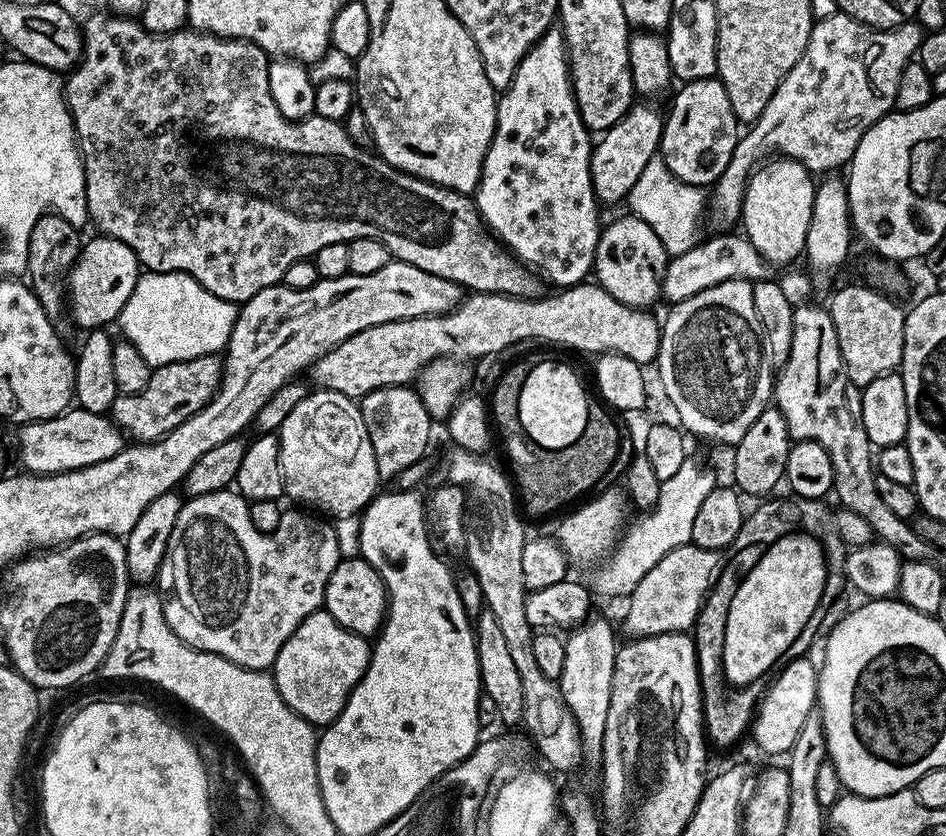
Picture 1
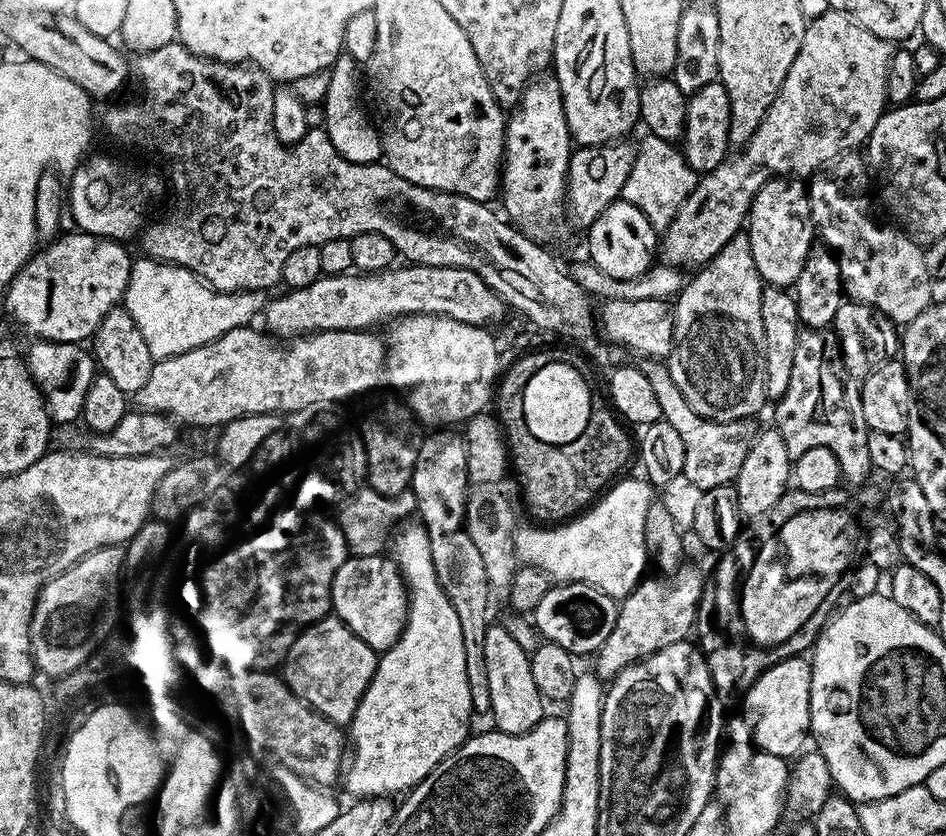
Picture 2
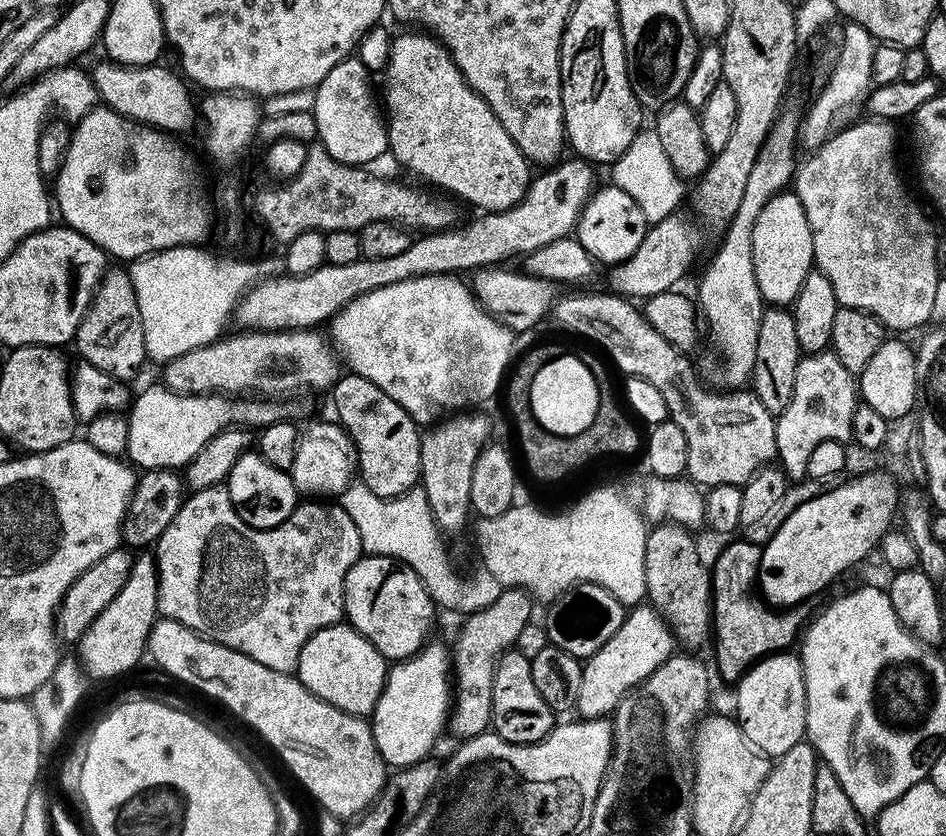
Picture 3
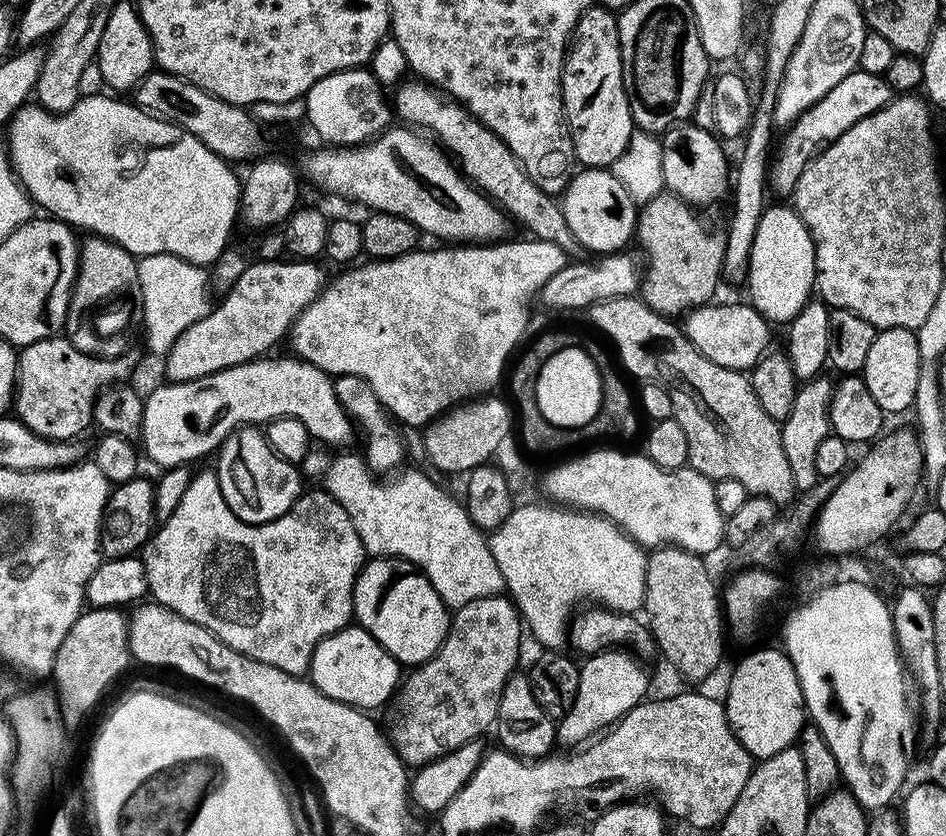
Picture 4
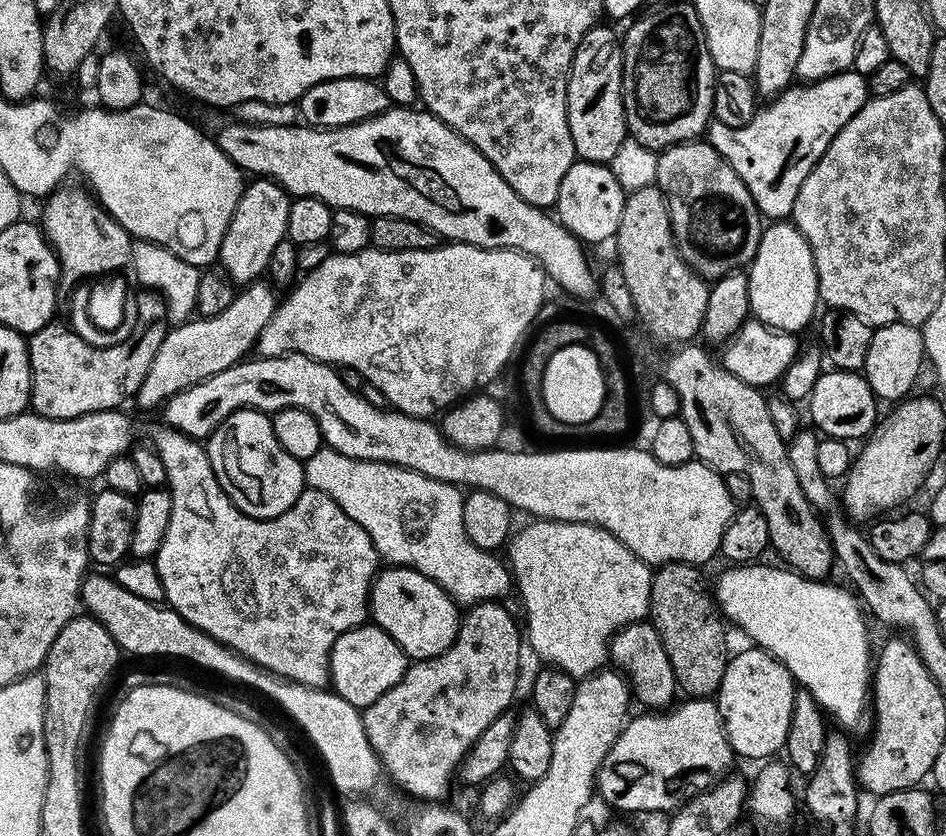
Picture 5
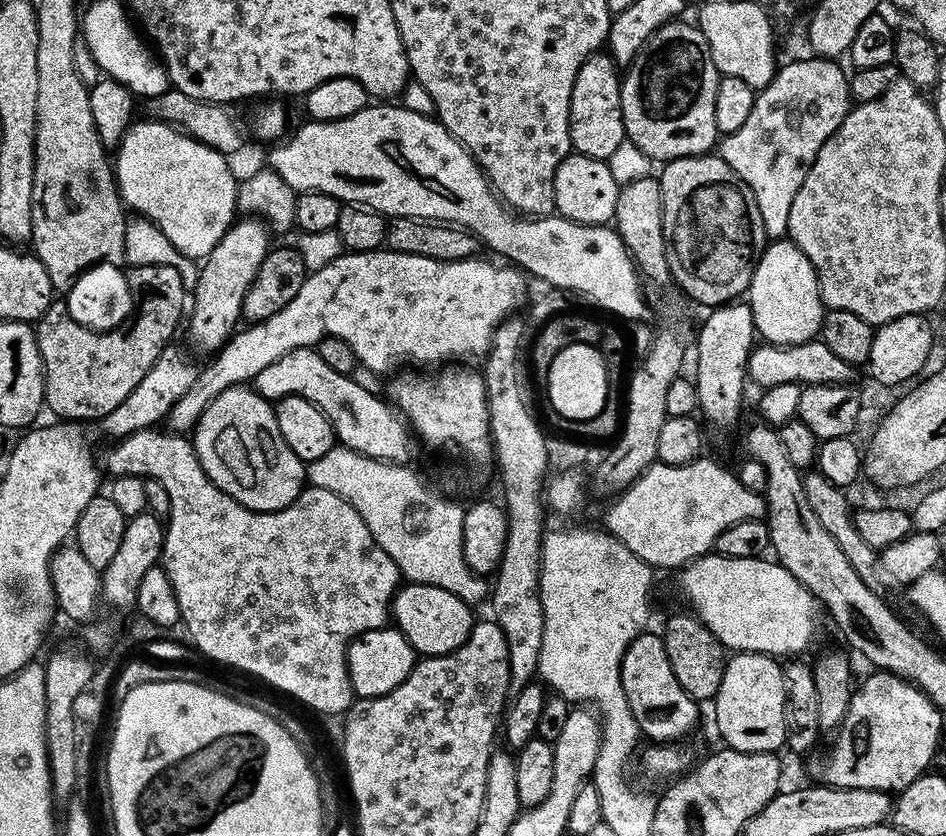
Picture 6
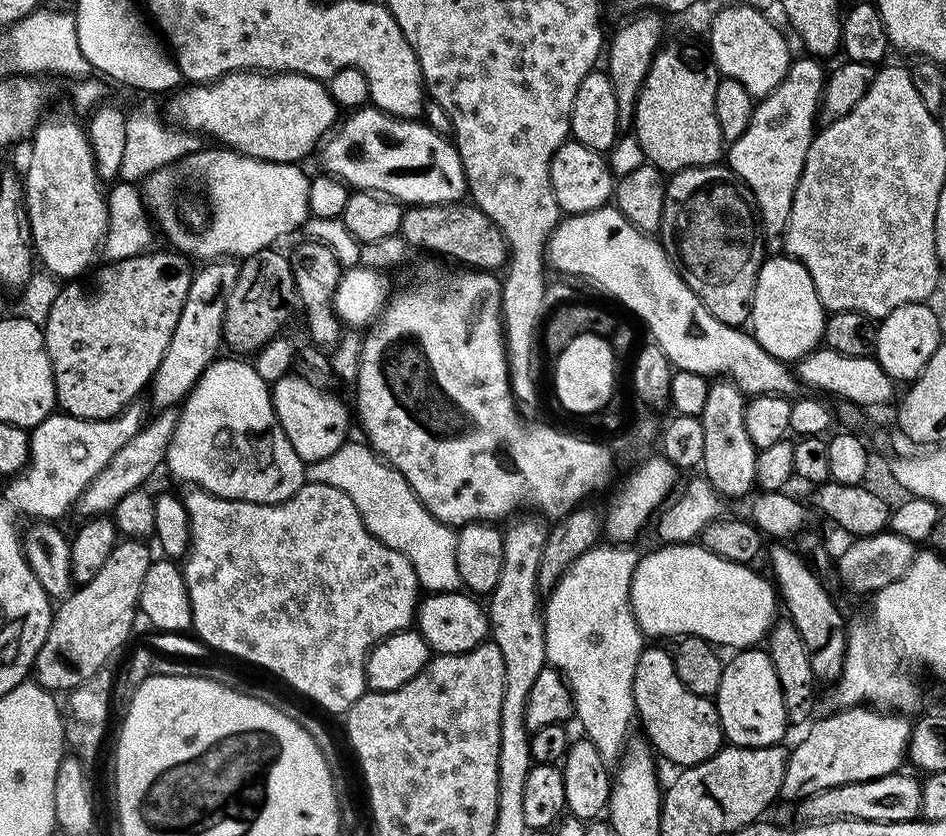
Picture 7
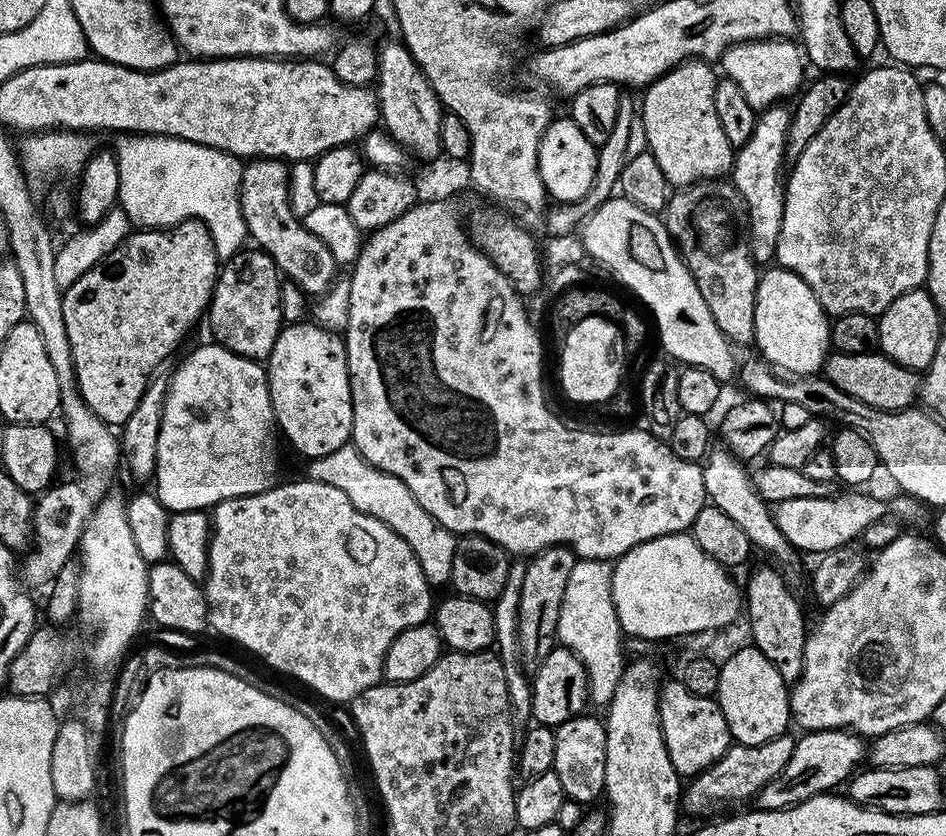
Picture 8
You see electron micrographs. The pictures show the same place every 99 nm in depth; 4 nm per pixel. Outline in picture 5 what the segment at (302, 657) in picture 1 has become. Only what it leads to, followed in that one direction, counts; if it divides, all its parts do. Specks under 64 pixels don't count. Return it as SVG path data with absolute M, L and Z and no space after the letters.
M365 622L359 628L343 632L338 642L334 642L328 667L331 691L363 710L370 706L370 702L378 702L378 698L382 698L390 686L402 679L409 663L409 657L404 655L398 642L386 634L386 630L374 622Z

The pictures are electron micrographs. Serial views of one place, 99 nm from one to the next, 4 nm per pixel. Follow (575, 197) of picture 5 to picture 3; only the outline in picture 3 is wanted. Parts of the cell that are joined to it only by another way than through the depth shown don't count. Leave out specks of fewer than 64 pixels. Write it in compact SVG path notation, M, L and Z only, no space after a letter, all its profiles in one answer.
M600 186L593 191L582 210L580 221L576 223L574 236L592 255L593 261L600 263L601 260L607 266L615 266L629 260L634 250L642 246L642 238L647 234L650 225L642 210L638 210L638 202L634 202L634 198L626 194L626 190L615 186L607 187Z

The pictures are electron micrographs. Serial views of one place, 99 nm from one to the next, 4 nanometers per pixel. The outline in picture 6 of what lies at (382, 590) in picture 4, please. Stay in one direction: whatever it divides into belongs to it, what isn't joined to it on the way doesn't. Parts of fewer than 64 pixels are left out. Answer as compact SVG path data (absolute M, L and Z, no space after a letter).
M405 583L397 591L390 609L395 627L410 642L410 646L421 657L441 656L458 650L470 638L474 623L473 609L462 598L429 584Z

